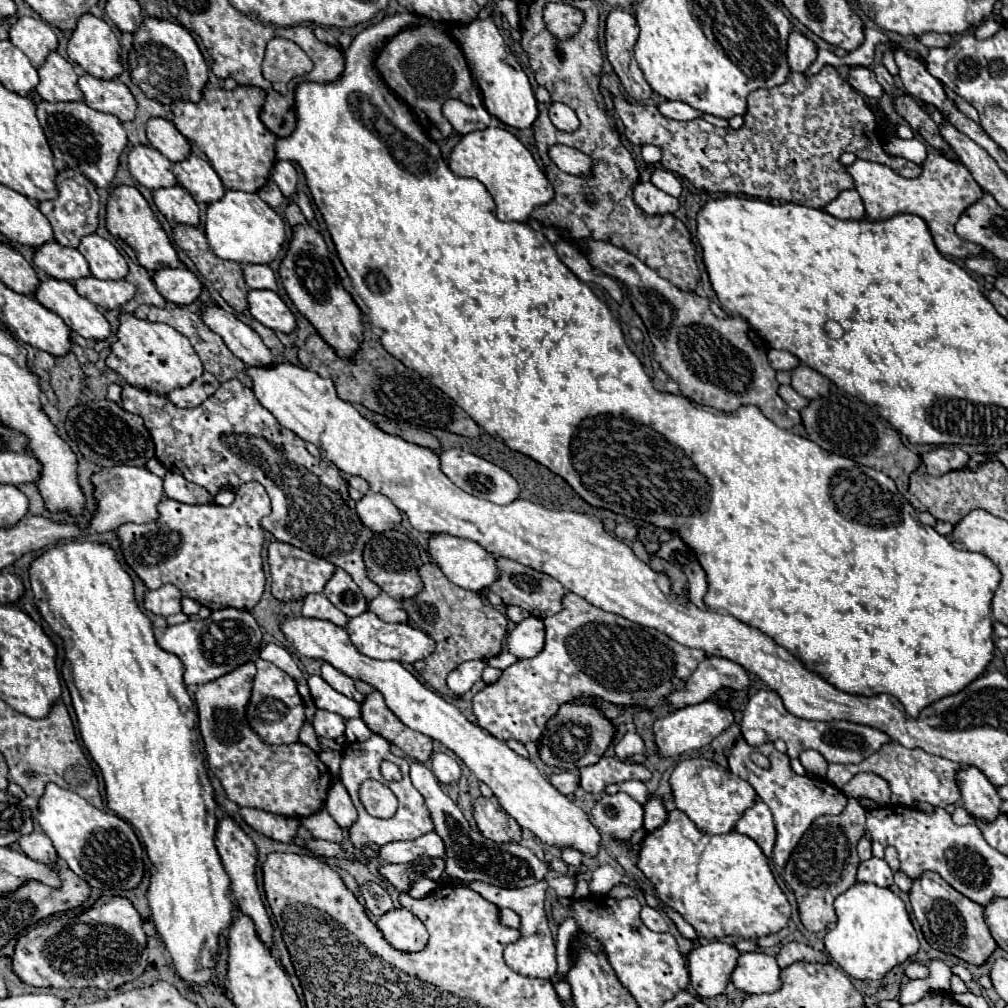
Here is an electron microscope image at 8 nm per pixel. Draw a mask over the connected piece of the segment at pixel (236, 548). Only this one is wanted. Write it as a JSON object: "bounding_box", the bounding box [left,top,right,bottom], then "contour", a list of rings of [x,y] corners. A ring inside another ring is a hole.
{"bounding_box":[117,482,271,610],"contour":[[[245,482],[235,500],[229,506],[219,504],[183,504],[171,498],[161,500],[159,518],[149,524],[123,524],[117,534],[121,538],[125,562],[139,574],[149,590],[163,584],[175,584],[187,598],[203,606],[239,608],[251,610],[263,596],[265,572],[261,550],[265,544],[265,530],[261,528],[261,518],[269,516],[271,502],[265,488],[259,482]]]}

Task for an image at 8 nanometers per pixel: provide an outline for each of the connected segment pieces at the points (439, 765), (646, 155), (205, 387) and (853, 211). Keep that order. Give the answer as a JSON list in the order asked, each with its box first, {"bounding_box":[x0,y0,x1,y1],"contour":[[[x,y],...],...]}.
[{"bounding_box":[431,752,461,784],"contour":[[[437,752],[437,754],[433,754],[431,760],[433,760],[433,774],[437,776],[439,782],[455,784],[459,780],[461,768],[459,768],[459,764],[451,756]]]},{"bounding_box":[643,146,661,166],"contour":[[[643,146],[643,160],[647,166],[655,166],[661,160],[661,150],[657,146]]]},{"bounding_box":[169,372,219,408],"contour":[[[203,372],[203,376],[193,380],[189,386],[169,392],[169,400],[177,408],[195,408],[201,402],[205,402],[217,388],[219,388],[217,378],[213,374],[209,374],[209,372]]]},{"bounding_box":[823,190,865,220],"contour":[[[843,190],[823,210],[839,220],[863,220],[865,218],[865,208],[863,208],[861,196],[855,190]]]}]

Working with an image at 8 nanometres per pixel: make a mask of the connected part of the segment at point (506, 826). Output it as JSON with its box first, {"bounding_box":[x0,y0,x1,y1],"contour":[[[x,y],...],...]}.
{"bounding_box":[473,796,521,842],"contour":[[[479,796],[473,808],[475,808],[475,822],[485,838],[493,842],[521,840],[521,826],[499,806],[499,800],[495,796],[491,798]]]}

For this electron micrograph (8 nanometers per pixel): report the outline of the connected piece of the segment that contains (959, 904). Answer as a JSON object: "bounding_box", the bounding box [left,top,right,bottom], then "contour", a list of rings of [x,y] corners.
{"bounding_box":[909,872,997,966],"contour":[[[925,872],[921,878],[917,878],[913,882],[909,898],[911,898],[913,914],[931,948],[957,956],[957,958],[965,960],[967,964],[975,964],[975,966],[985,964],[987,958],[995,952],[997,942],[993,940],[993,936],[985,924],[983,906],[979,906],[973,900],[959,894],[939,874]]]}

